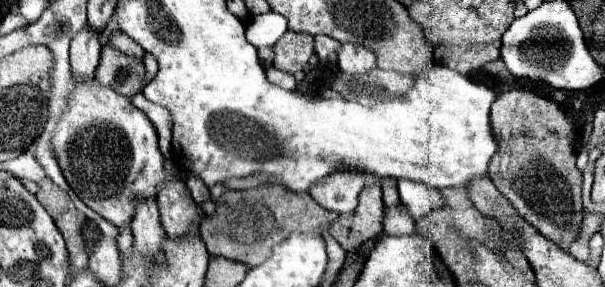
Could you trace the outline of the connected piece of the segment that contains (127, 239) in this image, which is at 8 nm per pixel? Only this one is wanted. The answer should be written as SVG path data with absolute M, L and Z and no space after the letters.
M127 225L119 232L119 238L117 238L117 244L120 254L127 252L133 243L133 235L130 225Z

